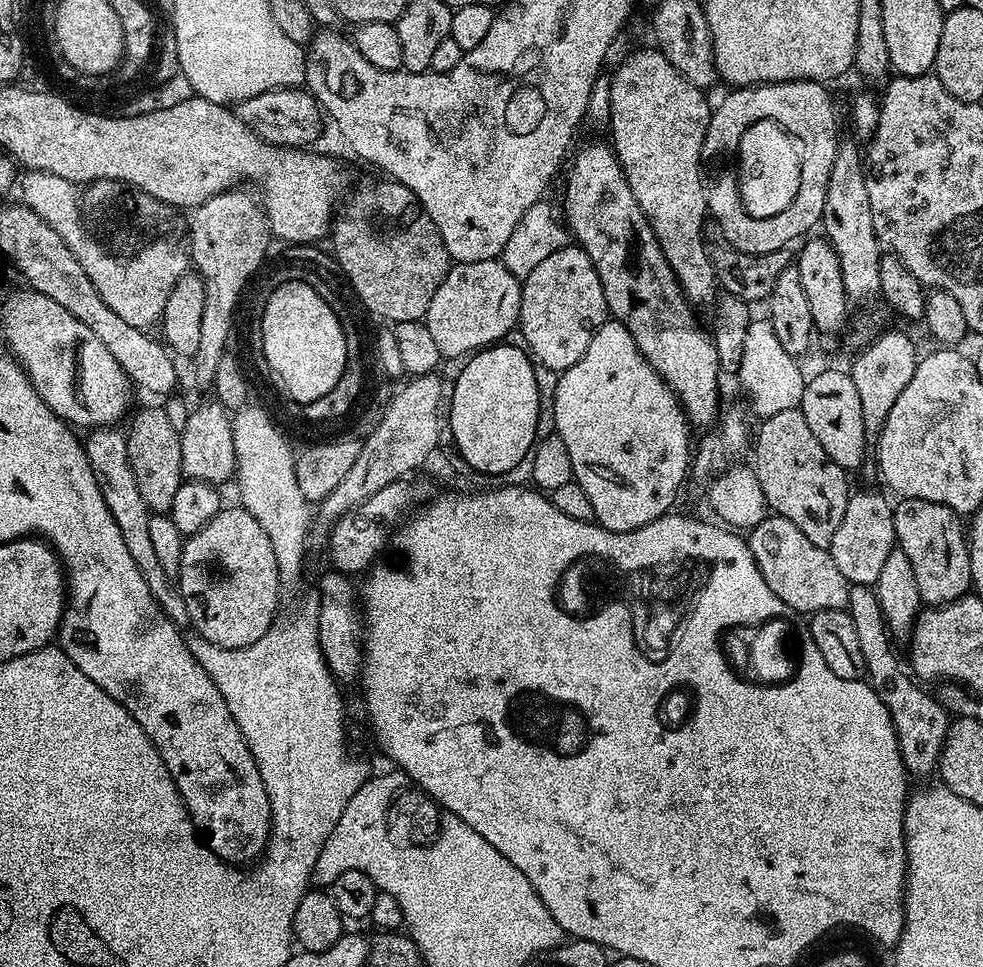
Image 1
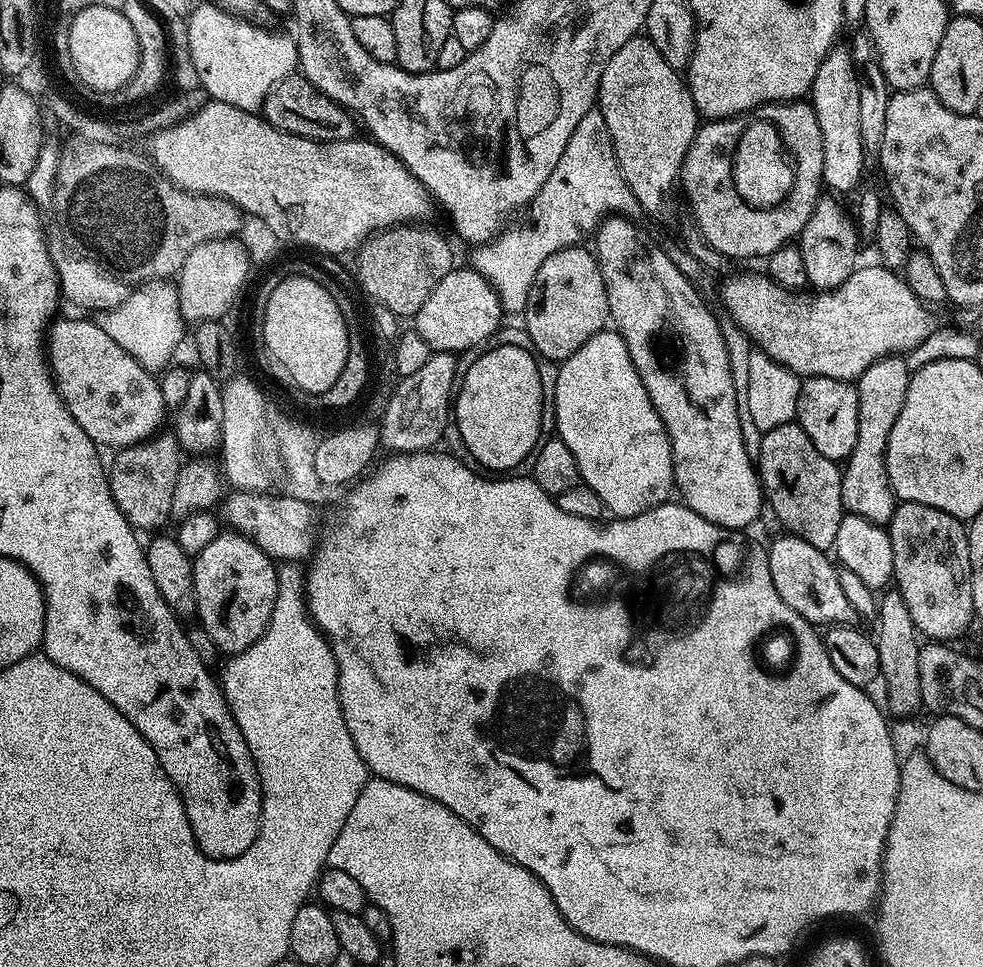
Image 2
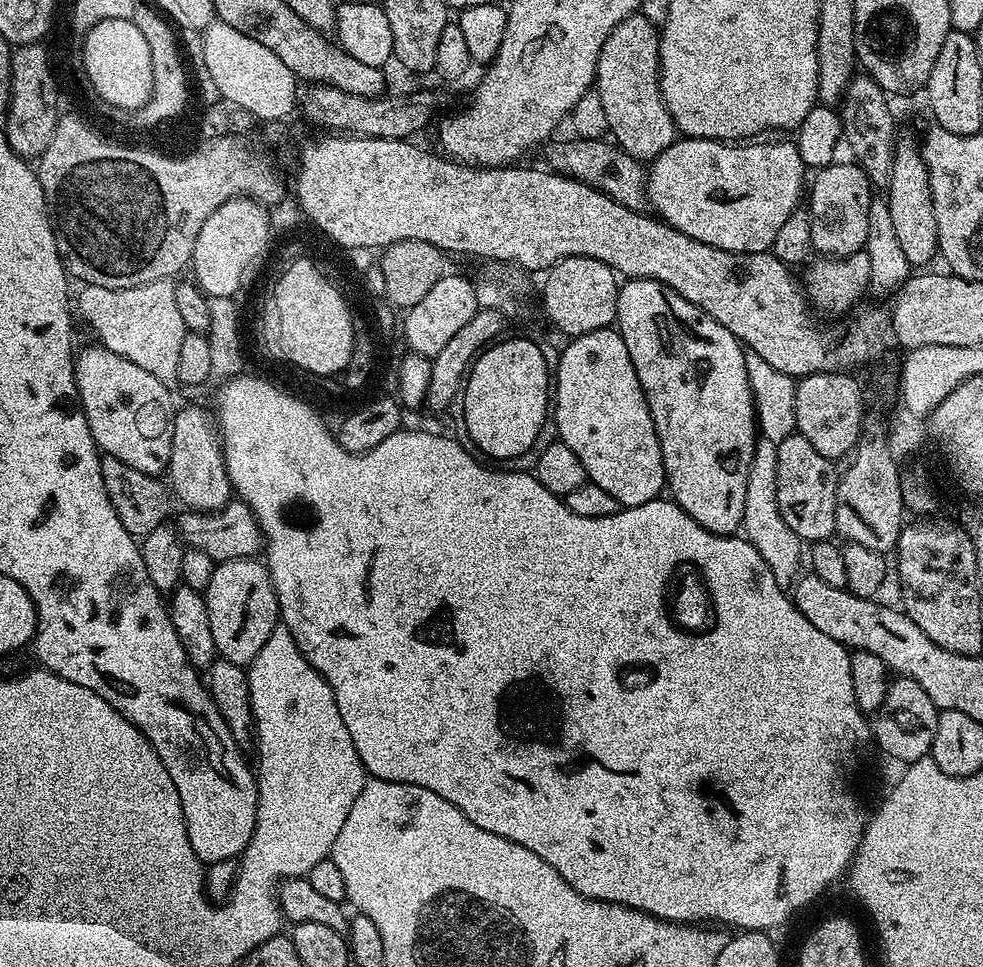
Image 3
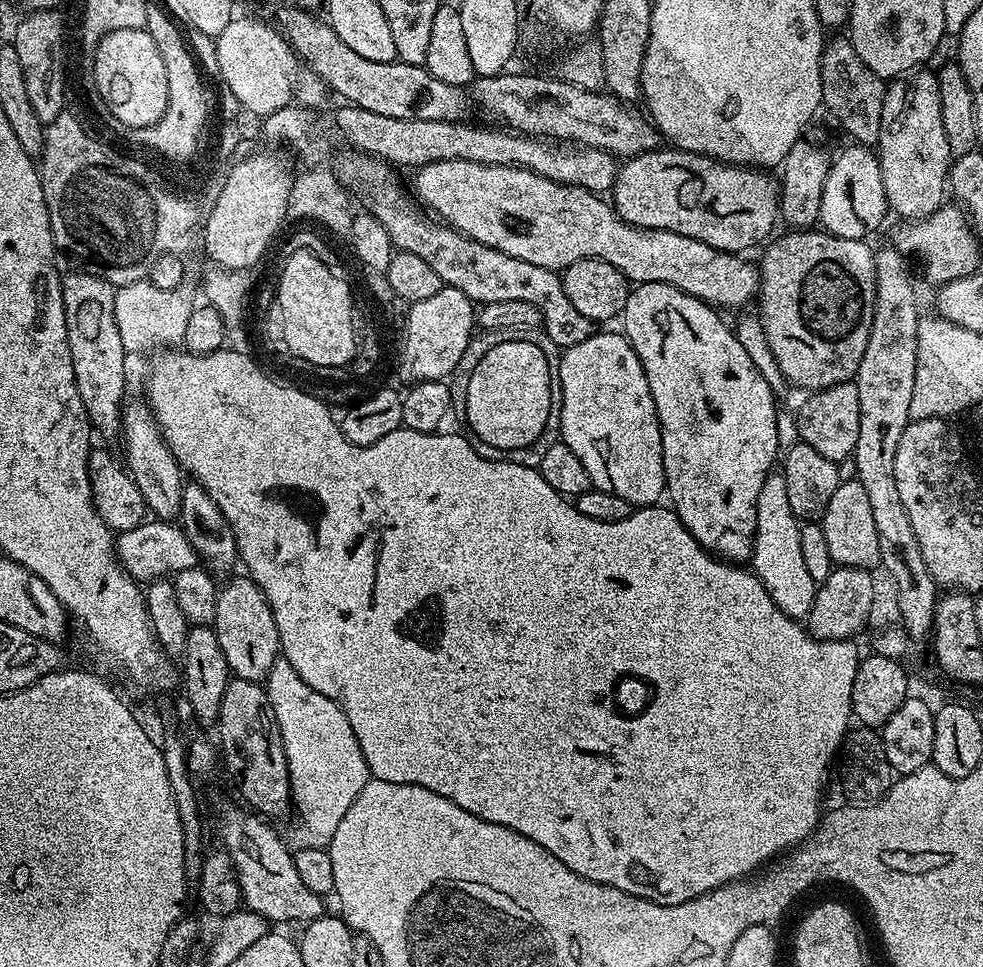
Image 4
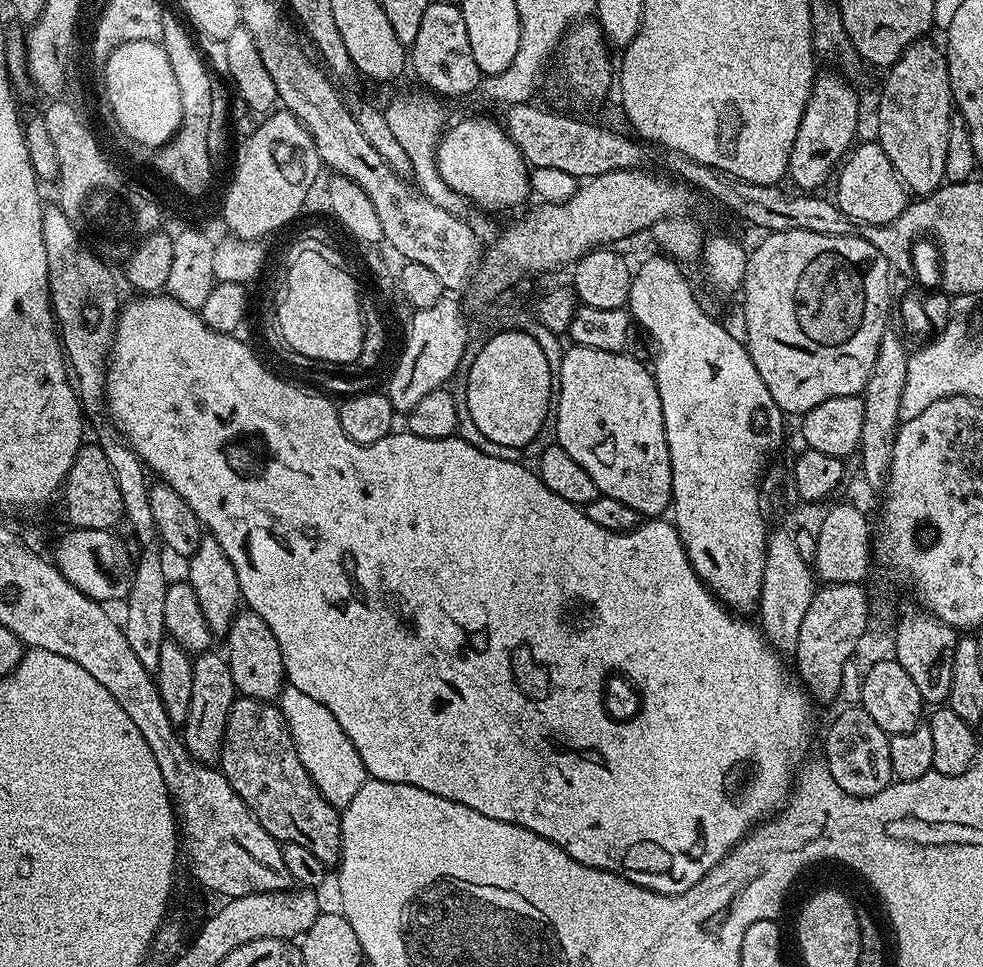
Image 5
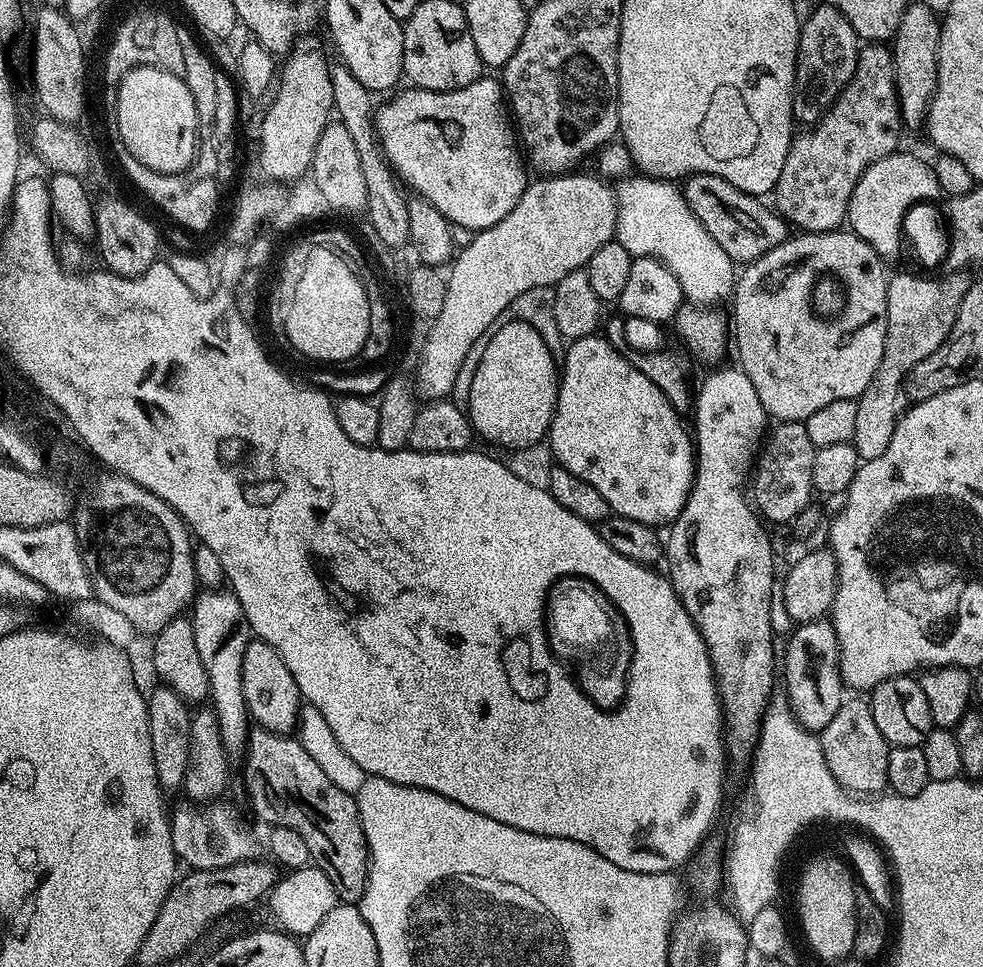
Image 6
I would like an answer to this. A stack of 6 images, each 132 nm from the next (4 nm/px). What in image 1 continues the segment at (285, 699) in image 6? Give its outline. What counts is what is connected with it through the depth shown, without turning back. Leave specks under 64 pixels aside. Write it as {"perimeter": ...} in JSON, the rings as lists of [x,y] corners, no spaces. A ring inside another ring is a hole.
{"perimeter":[[[243,506],[221,507],[220,512],[202,530],[187,537],[182,550],[182,562],[178,573],[178,587],[186,602],[186,610],[192,619],[191,627],[220,647],[241,648],[250,646],[266,634],[266,630],[277,619],[276,607],[280,604],[282,585],[278,574],[278,562],[274,558],[274,546],[266,538],[266,530],[258,526],[254,518]]]}

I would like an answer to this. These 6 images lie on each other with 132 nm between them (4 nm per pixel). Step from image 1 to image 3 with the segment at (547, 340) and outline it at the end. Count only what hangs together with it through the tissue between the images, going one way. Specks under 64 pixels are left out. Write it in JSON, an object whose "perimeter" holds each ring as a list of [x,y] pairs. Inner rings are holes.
{"perimeter":[[[571,256],[553,264],[545,276],[548,277],[544,280],[544,312],[558,331],[565,332],[565,337],[590,334],[615,325],[621,281],[606,262],[598,262],[598,258]]]}

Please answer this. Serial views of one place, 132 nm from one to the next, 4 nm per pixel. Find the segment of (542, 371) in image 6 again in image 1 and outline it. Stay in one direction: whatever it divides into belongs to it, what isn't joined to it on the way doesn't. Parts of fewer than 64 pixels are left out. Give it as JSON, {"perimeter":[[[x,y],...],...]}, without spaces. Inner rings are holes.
{"perimeter":[[[501,346],[496,352],[490,352],[487,348],[480,350],[484,356],[480,354],[480,360],[472,360],[472,364],[468,364],[468,372],[460,376],[460,388],[454,393],[456,404],[446,408],[446,425],[453,431],[453,440],[462,458],[474,470],[496,476],[512,471],[522,458],[526,458],[526,452],[533,449],[538,439],[538,389],[535,367],[529,358],[518,358],[517,352],[504,350]]]}

